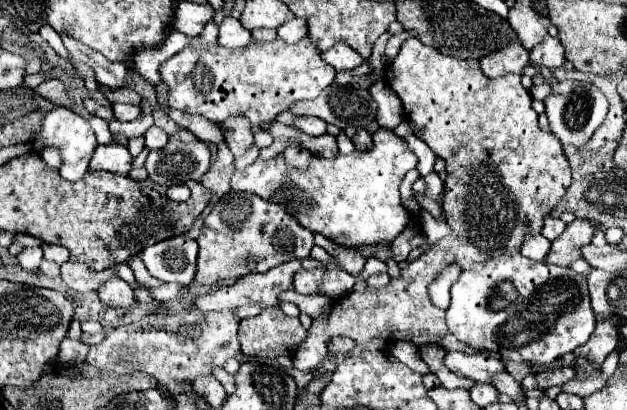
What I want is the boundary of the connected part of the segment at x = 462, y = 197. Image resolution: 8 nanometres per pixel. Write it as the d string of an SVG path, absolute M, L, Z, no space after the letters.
M409 37L403 41L397 57L387 65L385 79L389 87L399 95L411 125L421 131L421 139L433 149L437 157L447 161L443 211L447 223L451 225L451 235L437 241L423 255L411 261L407 269L403 269L397 279L391 279L387 287L369 287L363 293L353 291L333 305L331 315L325 321L313 321L307 331L307 339L291 357L293 367L299 371L317 371L321 361L327 357L327 343L333 337L349 337L357 345L379 337L387 343L409 341L417 347L439 345L445 351L469 351L471 347L459 343L447 329L445 311L431 303L427 287L441 275L447 265L459 265L465 271L471 269L471 265L487 261L495 255L519 251L525 235L541 231L543 219L553 211L553 207L571 185L571 169L565 159L563 147L553 133L545 133L539 129L537 113L531 107L533 99L521 85L521 75L509 73L499 79L489 79L481 73L479 61L461 61L455 57L447 57L437 49L423 45L417 37Z

